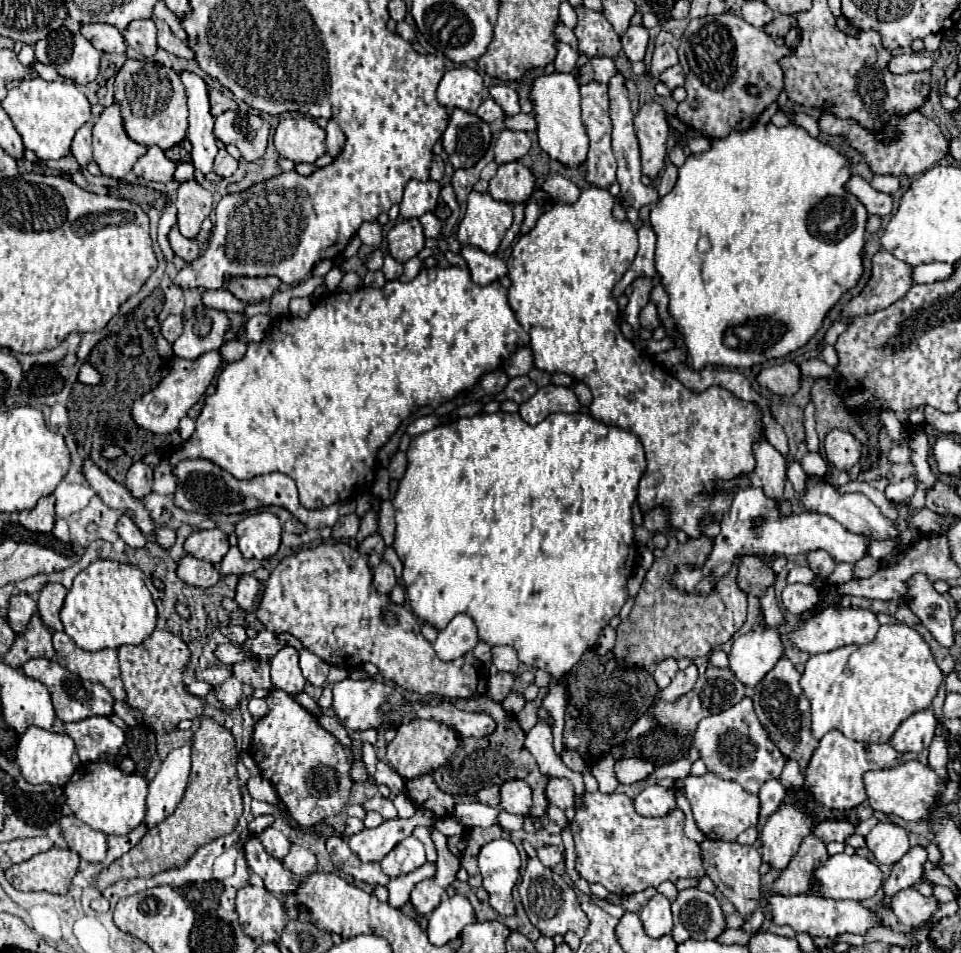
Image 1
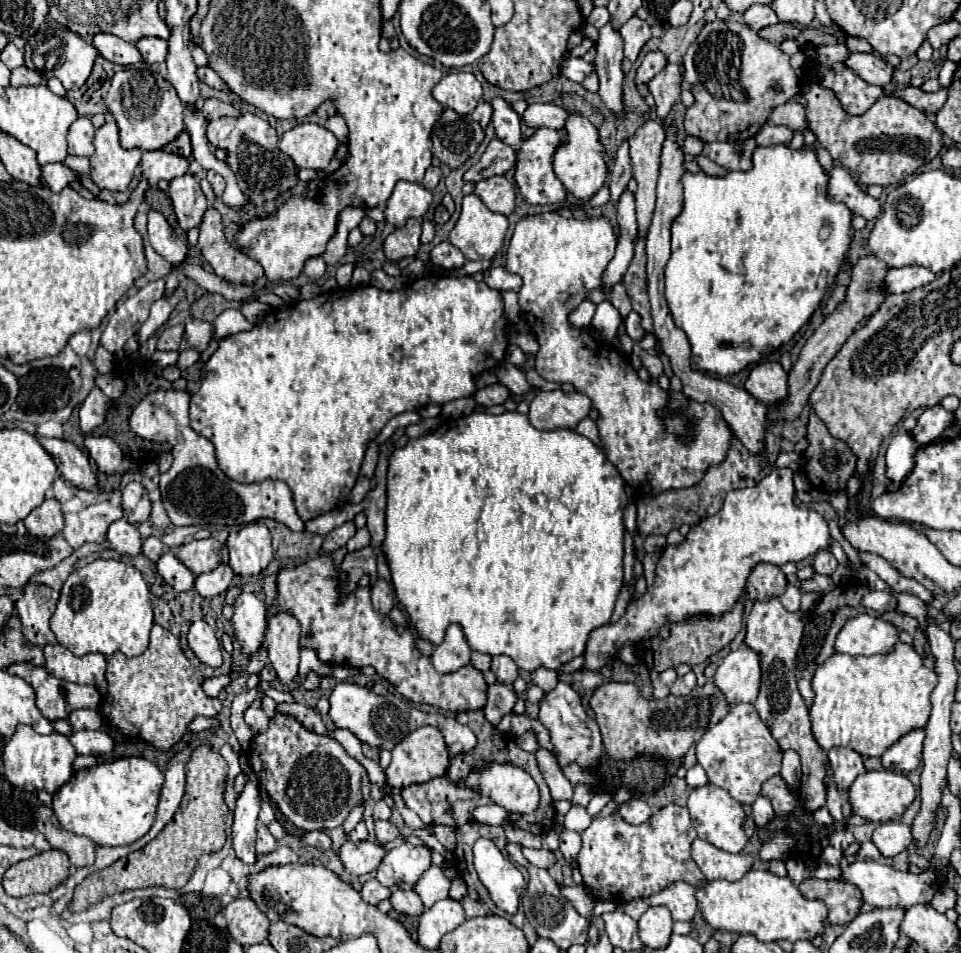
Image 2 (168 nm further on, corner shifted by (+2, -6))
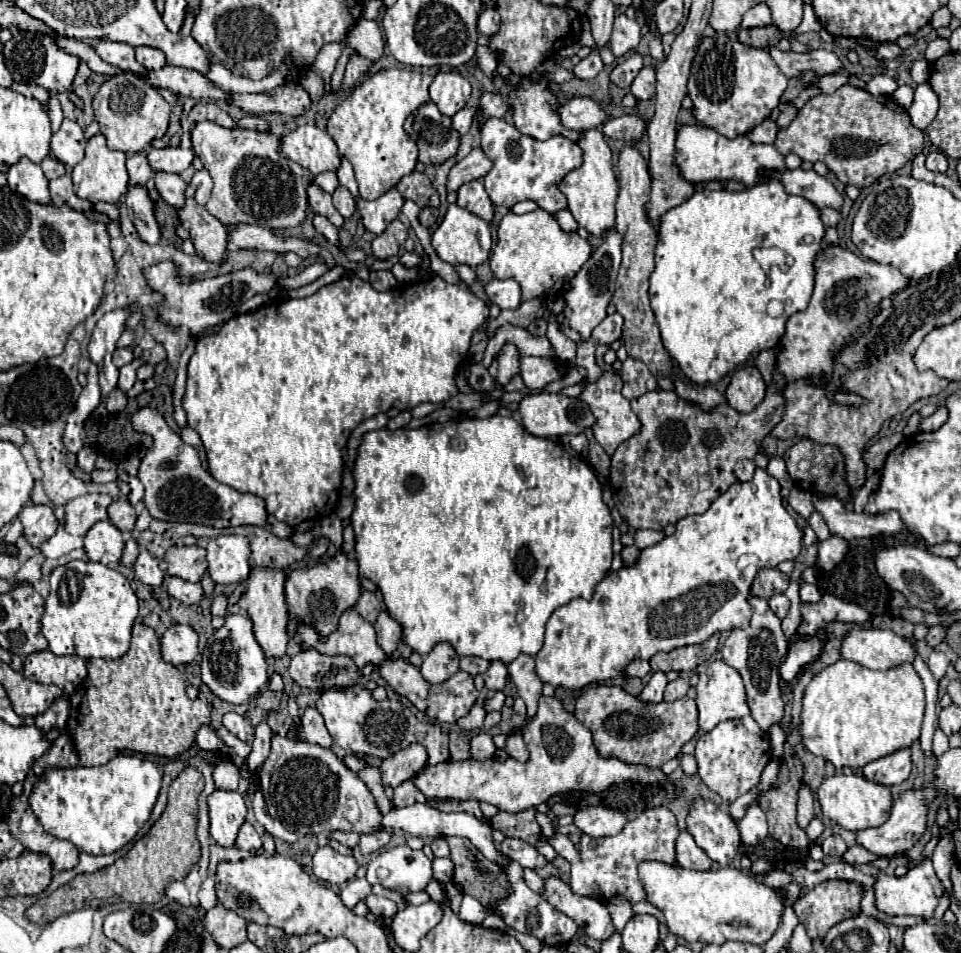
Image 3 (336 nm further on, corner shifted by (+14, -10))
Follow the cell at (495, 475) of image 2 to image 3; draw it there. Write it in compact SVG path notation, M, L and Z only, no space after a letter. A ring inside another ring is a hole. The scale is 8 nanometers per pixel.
M493 415L487 419L455 419L447 423L433 423L417 429L389 431L383 427L369 431L361 437L353 467L353 479L355 511L351 515L351 527L355 533L359 577L367 577L379 587L387 613L403 627L403 641L419 655L427 655L439 641L449 641L459 657L475 655L487 661L509 663L521 653L537 655L543 645L545 623L553 611L561 605L567 605L575 597L591 599L595 585L611 569L613 519L609 507L601 499L601 483L597 481L593 469L587 461L569 455L559 443L527 433L523 425L519 425L513 417ZM519 613L523 615L521 621L517 619Z

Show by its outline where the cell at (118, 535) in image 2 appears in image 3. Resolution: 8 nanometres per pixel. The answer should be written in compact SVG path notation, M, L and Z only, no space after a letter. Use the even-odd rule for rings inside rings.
M97 521L85 537L83 537L83 549L89 557L89 561L99 561L103 565L115 567L121 559L125 547L123 533L111 523L111 521Z

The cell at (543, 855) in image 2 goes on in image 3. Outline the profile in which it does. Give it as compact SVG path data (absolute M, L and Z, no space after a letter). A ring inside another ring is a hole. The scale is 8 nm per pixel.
M505 837L503 843L499 845L499 851L505 853L507 857L511 857L513 861L517 861L521 867L529 867L529 869L541 869L547 865L547 859L527 841L521 839L513 839L513 837Z

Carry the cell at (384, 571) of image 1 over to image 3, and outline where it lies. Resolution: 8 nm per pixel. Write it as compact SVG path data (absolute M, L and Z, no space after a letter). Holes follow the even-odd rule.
M363 591L361 597L359 597L359 601L357 601L357 605L355 605L355 609L357 609L357 613L359 613L363 619L367 619L369 623L375 623L377 615L379 615L379 611L381 611L381 603L379 603L379 599L377 599L375 593Z

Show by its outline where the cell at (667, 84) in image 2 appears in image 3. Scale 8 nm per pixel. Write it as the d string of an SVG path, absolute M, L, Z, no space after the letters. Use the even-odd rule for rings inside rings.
M643 67L639 71L639 75L635 77L635 81L631 83L631 93L635 95L635 99L651 99L655 97L653 93L655 89L655 69L653 67Z

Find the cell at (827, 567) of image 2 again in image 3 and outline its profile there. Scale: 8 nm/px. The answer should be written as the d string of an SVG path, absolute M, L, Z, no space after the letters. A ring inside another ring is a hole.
M831 535L829 539L821 541L819 555L817 555L817 567L825 569L825 571L833 571L837 565L841 565L845 561L849 547L851 547L851 543L837 535Z

